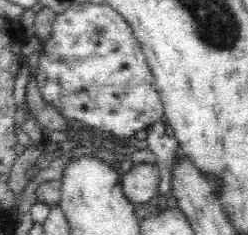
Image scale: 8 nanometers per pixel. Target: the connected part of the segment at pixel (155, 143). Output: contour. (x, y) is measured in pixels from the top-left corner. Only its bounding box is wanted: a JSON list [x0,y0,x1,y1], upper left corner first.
[146,121,179,169]

